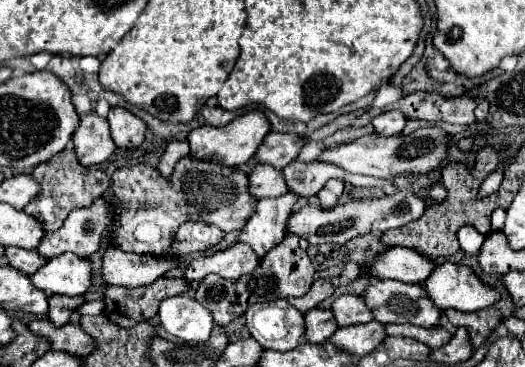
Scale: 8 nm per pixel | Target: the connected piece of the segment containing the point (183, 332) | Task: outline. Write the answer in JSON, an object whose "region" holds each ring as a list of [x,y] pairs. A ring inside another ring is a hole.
{"region":[[[176,295],[168,297],[160,303],[158,311],[162,327],[184,341],[204,343],[210,337],[212,331],[212,313],[198,303],[194,297],[188,295]]]}

